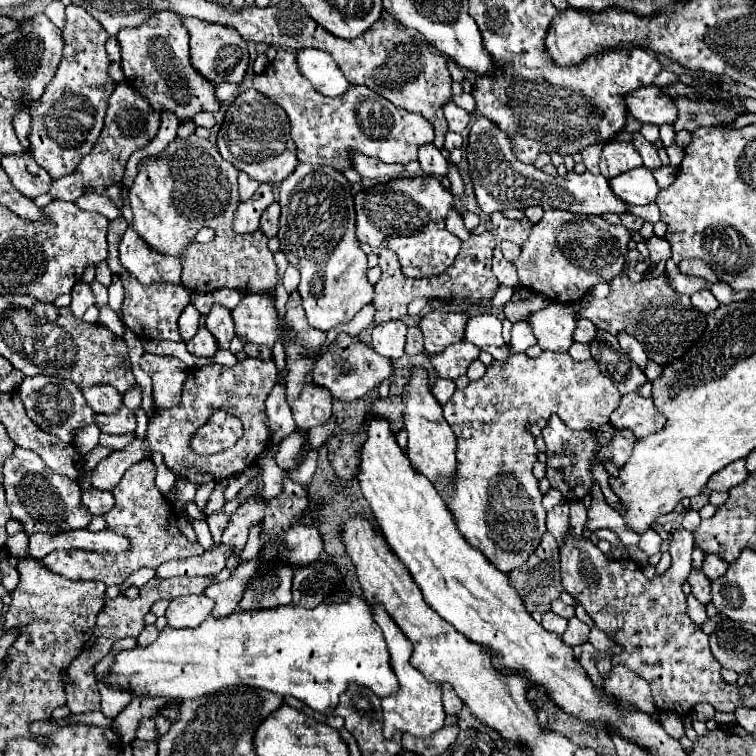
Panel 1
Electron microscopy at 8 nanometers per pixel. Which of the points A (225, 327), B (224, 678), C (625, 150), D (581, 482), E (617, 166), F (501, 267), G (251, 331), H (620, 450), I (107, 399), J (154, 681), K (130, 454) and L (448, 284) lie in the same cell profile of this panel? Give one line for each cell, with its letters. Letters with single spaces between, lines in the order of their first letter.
A
B J
C E
D H
F
G
I
K
L

